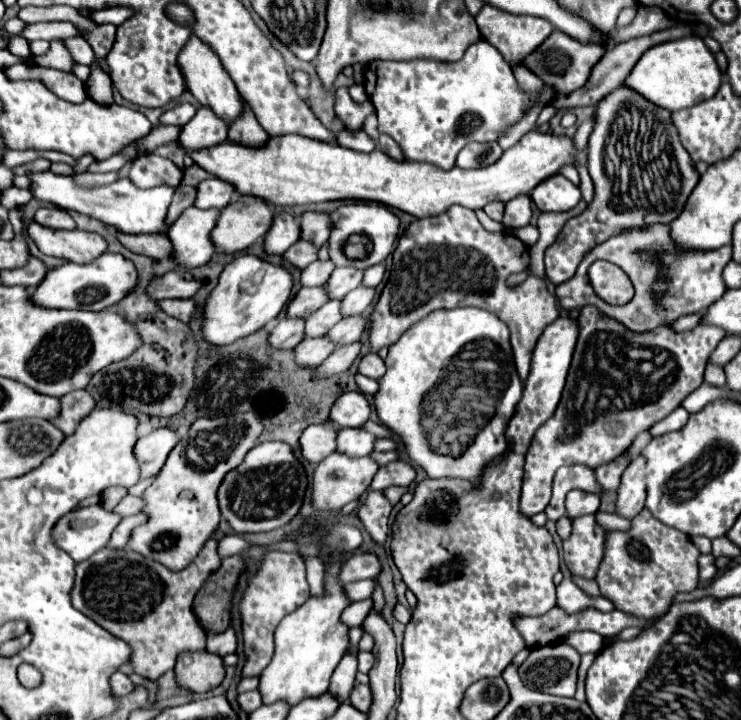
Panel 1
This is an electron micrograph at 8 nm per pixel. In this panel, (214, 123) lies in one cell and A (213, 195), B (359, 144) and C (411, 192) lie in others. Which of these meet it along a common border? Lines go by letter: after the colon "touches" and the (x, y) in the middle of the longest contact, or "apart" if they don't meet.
A: apart
B: apart
C: touches (206, 147)

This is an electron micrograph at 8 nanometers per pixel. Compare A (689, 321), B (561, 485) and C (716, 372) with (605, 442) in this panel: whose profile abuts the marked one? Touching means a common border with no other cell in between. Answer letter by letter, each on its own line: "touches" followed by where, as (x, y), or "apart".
A: touches (686, 330)
B: touches (554, 475)
C: touches (704, 372)

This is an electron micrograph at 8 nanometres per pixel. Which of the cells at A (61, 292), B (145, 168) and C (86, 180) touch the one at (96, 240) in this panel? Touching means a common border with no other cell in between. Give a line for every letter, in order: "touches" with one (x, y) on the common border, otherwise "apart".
A: touches (89, 262)
B: apart
C: apart

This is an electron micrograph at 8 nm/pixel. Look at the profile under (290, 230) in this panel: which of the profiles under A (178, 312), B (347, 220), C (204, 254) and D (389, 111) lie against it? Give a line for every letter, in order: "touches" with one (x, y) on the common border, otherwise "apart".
A: apart
B: apart
C: apart
D: apart

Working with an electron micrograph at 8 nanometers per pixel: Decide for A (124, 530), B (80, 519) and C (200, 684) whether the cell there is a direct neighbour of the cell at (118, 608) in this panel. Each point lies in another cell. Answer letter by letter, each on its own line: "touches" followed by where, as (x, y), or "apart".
A: touches (116, 548)
B: touches (90, 555)
C: touches (186, 651)

